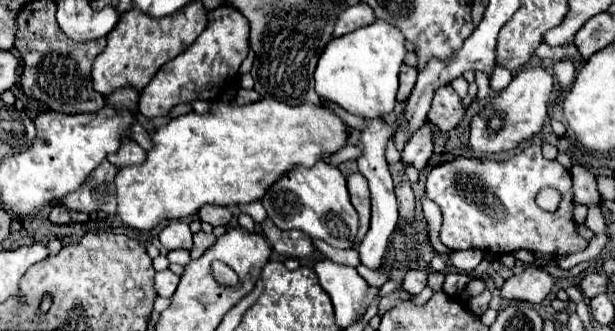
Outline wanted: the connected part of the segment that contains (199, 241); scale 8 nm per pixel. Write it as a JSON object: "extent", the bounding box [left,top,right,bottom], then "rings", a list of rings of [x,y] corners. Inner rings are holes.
{"extent":[191,233,215,259],"rings":[[[195,233],[193,235],[193,249],[191,249],[191,259],[199,259],[211,245],[215,243],[215,235],[213,233]]]}

